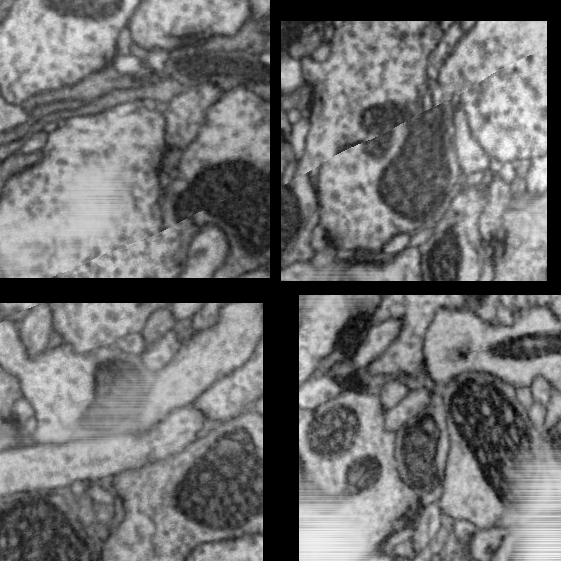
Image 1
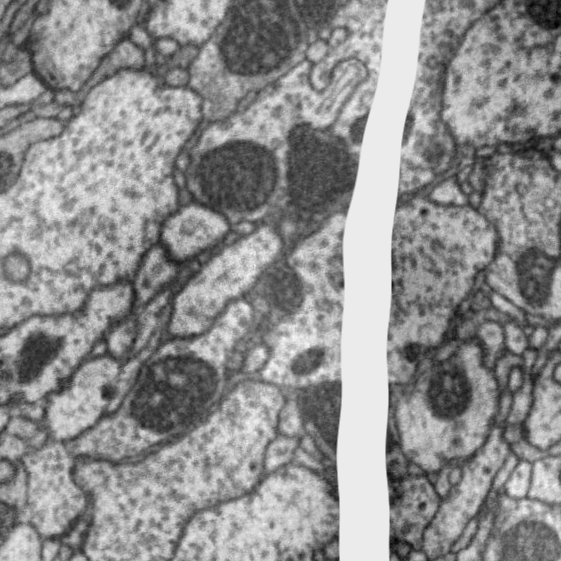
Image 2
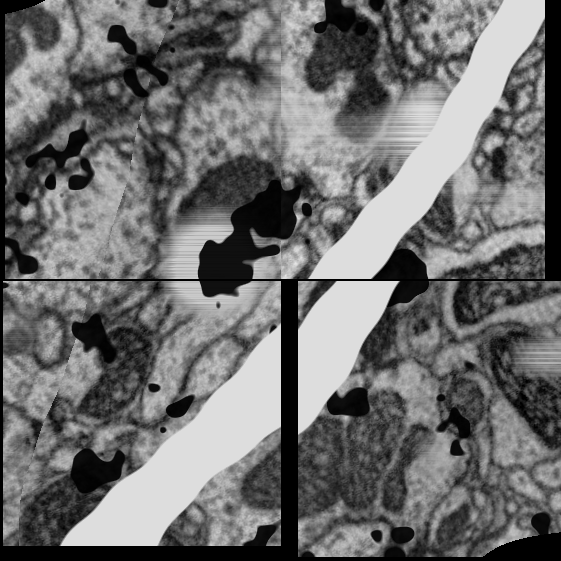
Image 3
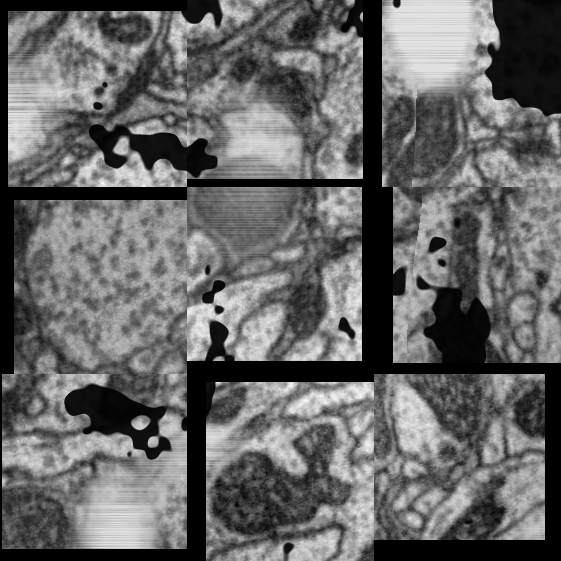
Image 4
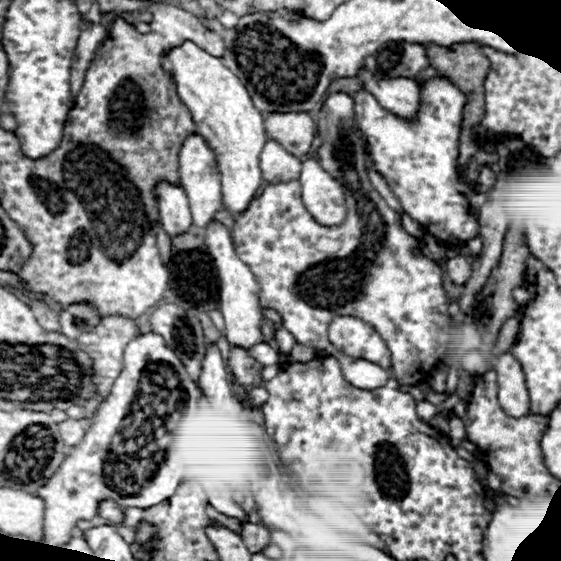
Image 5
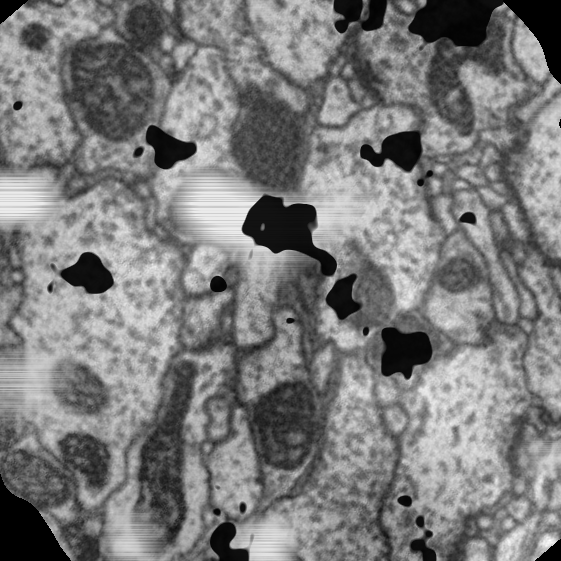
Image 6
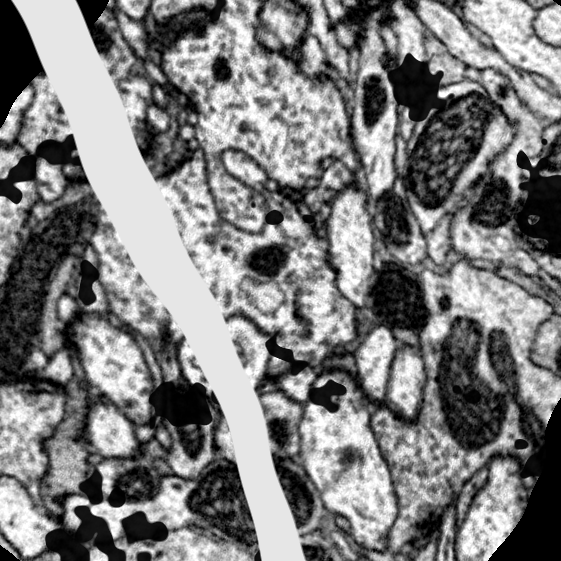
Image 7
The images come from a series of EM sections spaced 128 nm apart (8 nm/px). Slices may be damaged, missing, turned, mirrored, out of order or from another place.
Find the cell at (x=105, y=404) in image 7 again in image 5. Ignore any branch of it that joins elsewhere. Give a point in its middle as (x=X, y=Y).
(x=400, y=97)

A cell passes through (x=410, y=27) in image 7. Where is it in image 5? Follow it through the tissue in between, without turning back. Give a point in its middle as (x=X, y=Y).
(x=234, y=558)

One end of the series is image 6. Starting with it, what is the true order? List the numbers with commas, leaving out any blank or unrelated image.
6, 2, 4, 1, 3, 5, 7

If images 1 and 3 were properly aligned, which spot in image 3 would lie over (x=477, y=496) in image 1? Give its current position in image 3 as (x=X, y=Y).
(x=519, y=429)

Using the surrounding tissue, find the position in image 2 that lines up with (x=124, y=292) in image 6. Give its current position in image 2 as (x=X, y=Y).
(x=129, y=187)

